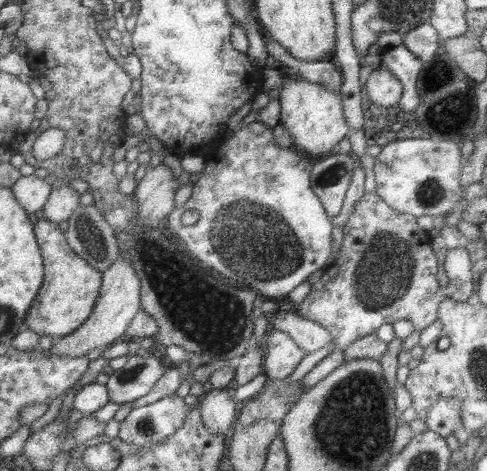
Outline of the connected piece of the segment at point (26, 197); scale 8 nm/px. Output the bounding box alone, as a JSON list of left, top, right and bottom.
[13,175,54,213]

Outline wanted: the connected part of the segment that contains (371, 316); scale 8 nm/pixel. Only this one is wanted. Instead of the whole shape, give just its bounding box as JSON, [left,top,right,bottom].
[296,193,446,392]

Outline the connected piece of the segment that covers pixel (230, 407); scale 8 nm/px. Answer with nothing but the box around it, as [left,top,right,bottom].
[200,388,241,434]

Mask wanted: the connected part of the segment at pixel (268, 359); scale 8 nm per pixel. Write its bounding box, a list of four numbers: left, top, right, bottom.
[263,328,306,381]

